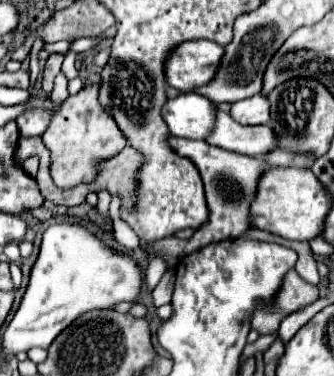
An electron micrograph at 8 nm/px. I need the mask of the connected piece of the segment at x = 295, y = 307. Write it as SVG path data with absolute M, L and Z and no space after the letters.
M288 270L276 298L272 298L270 304L264 304L264 302L256 304L256 310L252 312L252 318L250 318L250 326L258 334L276 334L280 328L280 322L286 316L306 308L316 300L318 300L318 288L302 280L296 274L296 270Z

